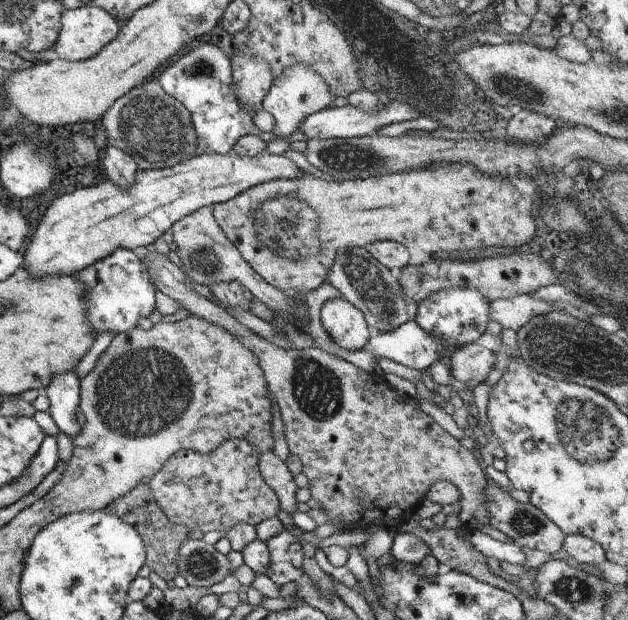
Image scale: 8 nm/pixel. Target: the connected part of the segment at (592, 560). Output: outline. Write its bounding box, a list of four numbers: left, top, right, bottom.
[562,535,606,567]

